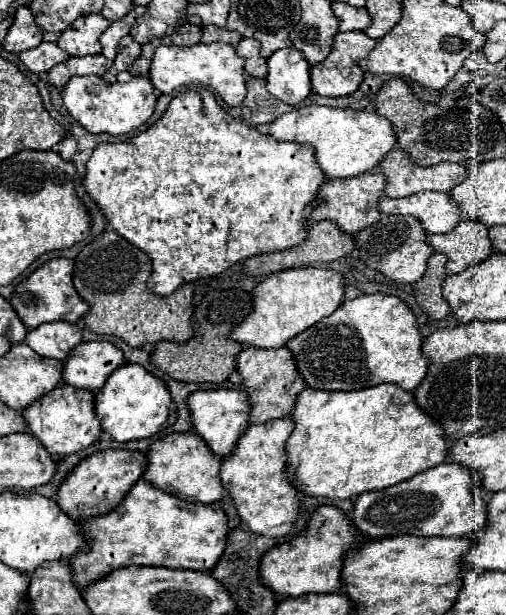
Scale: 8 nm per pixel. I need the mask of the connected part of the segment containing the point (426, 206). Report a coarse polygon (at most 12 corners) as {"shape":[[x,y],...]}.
{"shape":[[448,192],[380,198],[378,212],[420,220],[426,234],[460,222]]}

